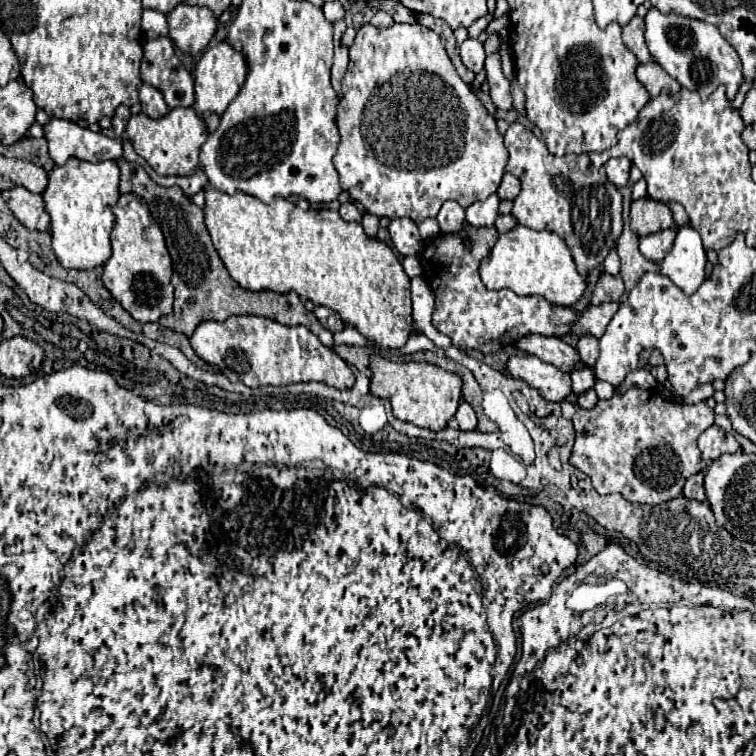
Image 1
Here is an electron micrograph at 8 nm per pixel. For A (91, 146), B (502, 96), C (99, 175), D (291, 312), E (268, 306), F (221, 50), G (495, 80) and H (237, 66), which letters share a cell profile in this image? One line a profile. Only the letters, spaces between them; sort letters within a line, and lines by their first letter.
A
B G
C
D E
F H

